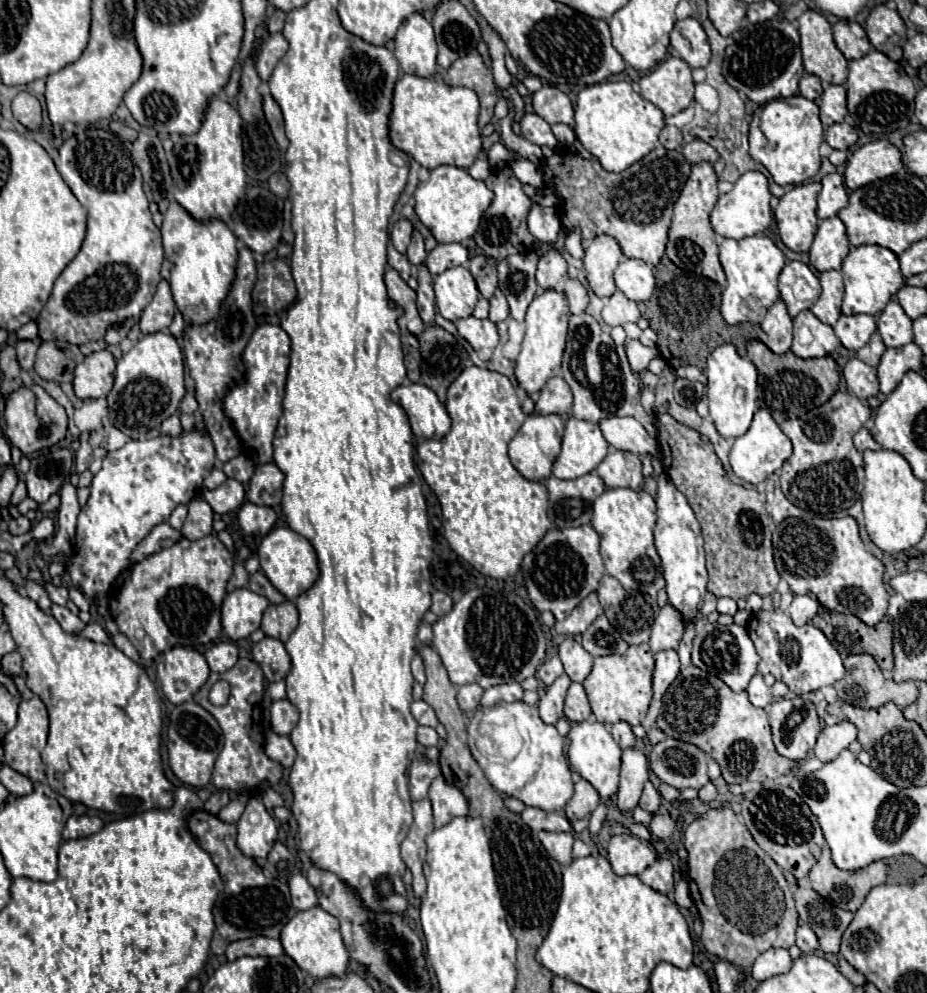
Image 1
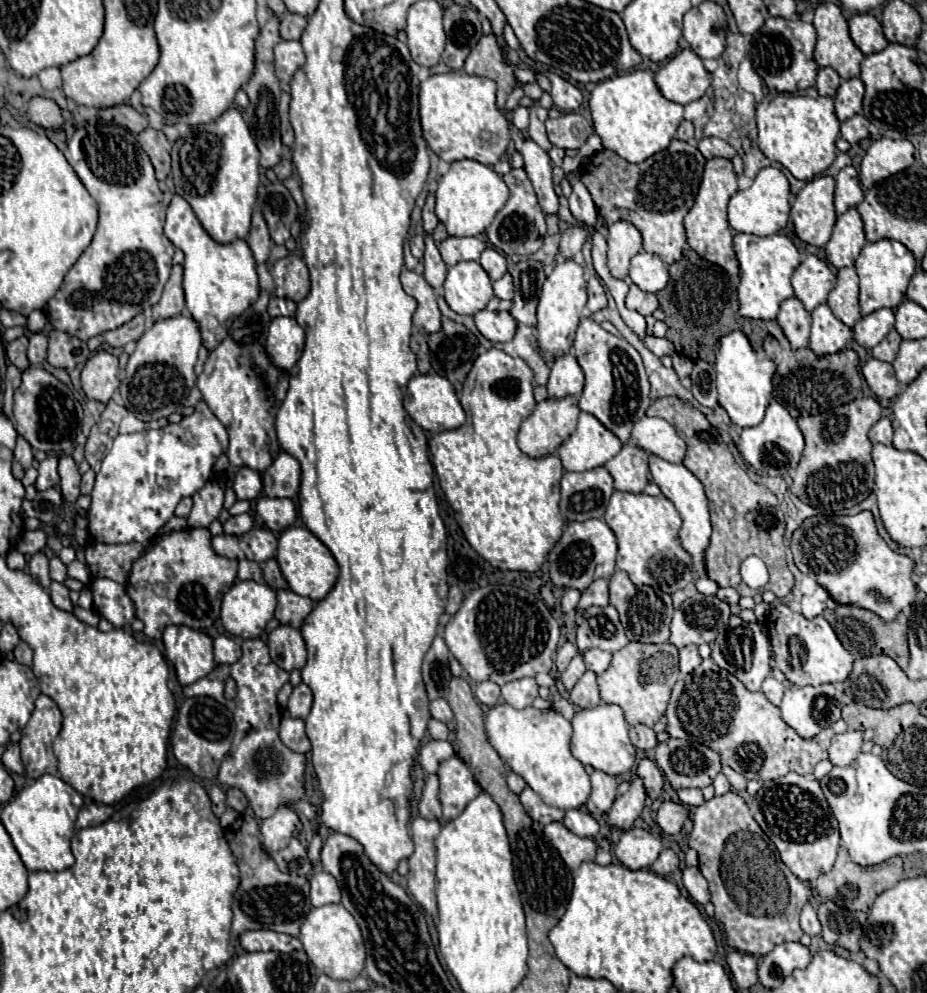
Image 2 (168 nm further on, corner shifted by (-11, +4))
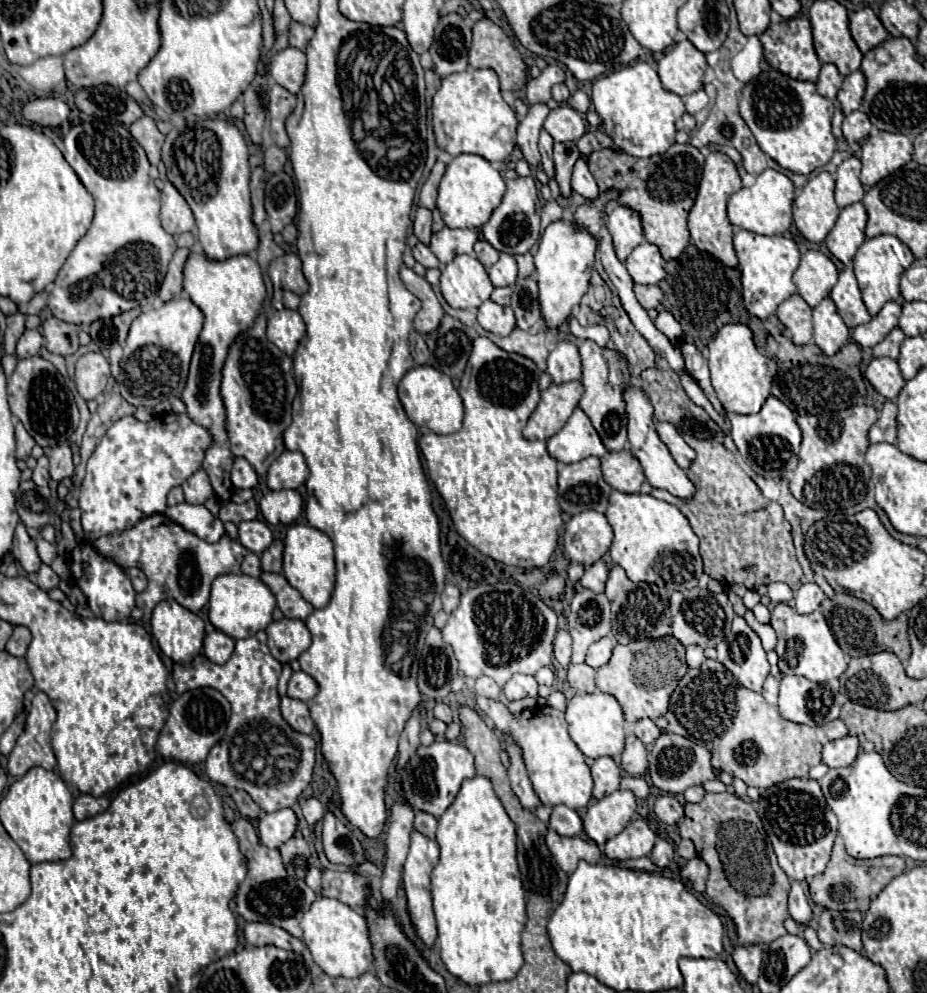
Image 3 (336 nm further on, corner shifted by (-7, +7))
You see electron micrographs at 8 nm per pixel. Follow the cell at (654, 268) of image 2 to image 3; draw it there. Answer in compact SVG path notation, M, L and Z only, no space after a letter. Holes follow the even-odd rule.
M648 241L640 243L626 259L626 269L632 275L634 283L658 283L664 279L664 259L660 249Z

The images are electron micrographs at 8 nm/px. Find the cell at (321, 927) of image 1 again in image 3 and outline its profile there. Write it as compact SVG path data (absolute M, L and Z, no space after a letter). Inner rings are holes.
M318 897L312 907L304 913L300 927L304 931L304 943L312 953L314 963L332 977L360 977L364 975L372 963L372 943L366 917L350 909L338 899Z

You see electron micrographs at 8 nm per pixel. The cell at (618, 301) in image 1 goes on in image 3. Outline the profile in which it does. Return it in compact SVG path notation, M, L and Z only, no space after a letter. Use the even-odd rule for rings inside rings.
M634 285L634 293L644 309L658 307L662 301L662 291L658 285Z

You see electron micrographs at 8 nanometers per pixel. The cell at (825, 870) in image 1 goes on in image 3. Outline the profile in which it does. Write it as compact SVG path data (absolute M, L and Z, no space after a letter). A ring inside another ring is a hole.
M838 835L834 841L834 851L832 851L832 859L828 863L828 867L824 869L824 873L816 875L810 879L810 897L816 905L824 907L824 909L834 909L834 911L860 911L866 913L870 907L870 901L900 873L904 873L906 865L902 857L878 857L878 859L870 859L866 861L866 865L862 865L860 861L856 861L854 857L850 857L844 849L842 837Z

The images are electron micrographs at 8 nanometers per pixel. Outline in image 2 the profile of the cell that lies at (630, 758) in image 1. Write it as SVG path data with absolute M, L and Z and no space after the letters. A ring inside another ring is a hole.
M636 776L630 782L630 790L614 800L612 810L608 812L608 824L620 830L628 830L634 824L634 820L640 816L644 808L644 800L646 800L646 788L642 778Z

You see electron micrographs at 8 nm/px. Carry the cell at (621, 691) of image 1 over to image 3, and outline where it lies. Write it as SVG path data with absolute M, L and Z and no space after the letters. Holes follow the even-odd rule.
M666 635L659 639L632 641L630 645L616 645L612 659L596 671L596 685L600 691L614 695L624 709L626 721L634 723L644 717L656 719L666 715L668 699L686 671L684 645L676 637Z

